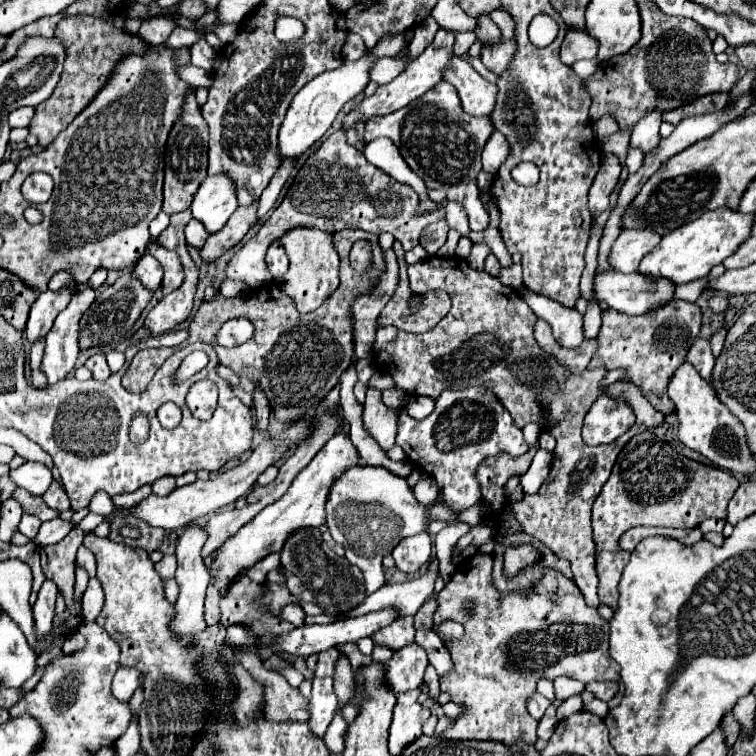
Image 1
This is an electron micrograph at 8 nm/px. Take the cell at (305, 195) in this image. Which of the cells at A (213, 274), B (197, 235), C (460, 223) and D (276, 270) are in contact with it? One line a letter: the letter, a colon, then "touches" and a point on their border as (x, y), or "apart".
A: touches (237, 249)
B: apart
C: touches (445, 210)
D: touches (265, 260)

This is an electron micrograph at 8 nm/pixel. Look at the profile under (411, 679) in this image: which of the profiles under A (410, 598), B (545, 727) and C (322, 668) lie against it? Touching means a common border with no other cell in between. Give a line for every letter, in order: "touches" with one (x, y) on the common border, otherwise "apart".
A: apart
B: apart
C: apart

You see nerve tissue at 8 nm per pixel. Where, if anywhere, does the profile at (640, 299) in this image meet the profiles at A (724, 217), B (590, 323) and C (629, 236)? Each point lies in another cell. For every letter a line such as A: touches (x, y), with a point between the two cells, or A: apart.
A: touches (657, 277)
B: touches (597, 297)
C: touches (622, 271)

